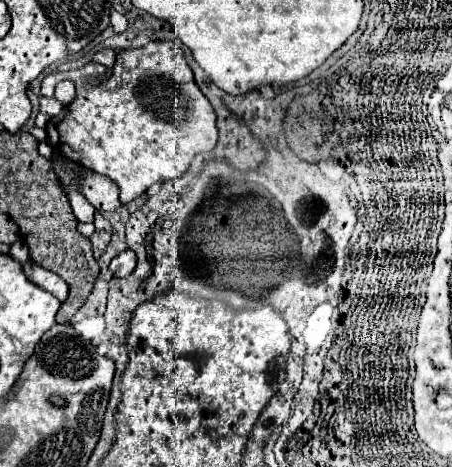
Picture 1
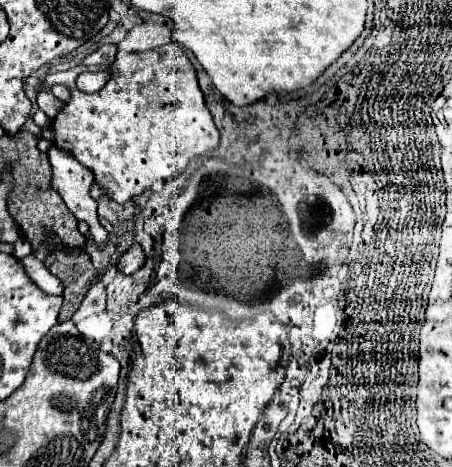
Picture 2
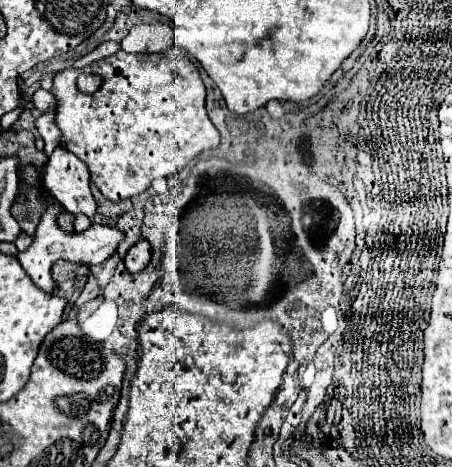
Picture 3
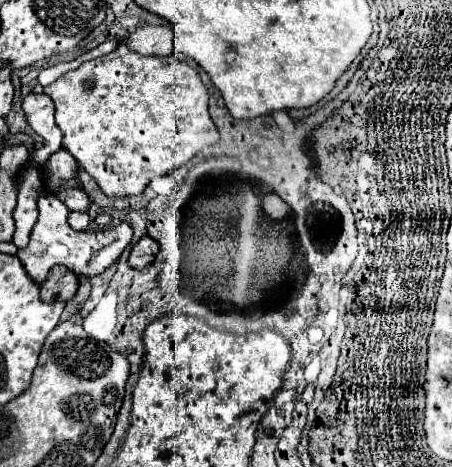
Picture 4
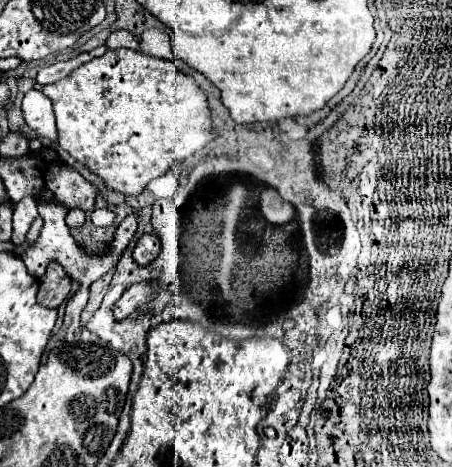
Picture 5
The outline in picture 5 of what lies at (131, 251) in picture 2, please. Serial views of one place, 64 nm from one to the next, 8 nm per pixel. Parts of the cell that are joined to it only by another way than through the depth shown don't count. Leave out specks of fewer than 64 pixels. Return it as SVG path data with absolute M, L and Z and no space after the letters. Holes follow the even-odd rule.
M150 232L150 234L142 234L138 238L132 256L140 266L146 266L158 256L158 252L160 252L160 238L154 232Z

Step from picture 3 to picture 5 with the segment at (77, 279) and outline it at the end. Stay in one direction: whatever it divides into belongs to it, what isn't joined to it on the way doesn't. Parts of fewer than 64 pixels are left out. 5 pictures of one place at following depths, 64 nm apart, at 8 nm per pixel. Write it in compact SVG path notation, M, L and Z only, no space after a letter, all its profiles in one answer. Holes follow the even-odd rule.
M46 270L40 280L38 302L46 308L58 308L70 294L70 278L64 270Z

